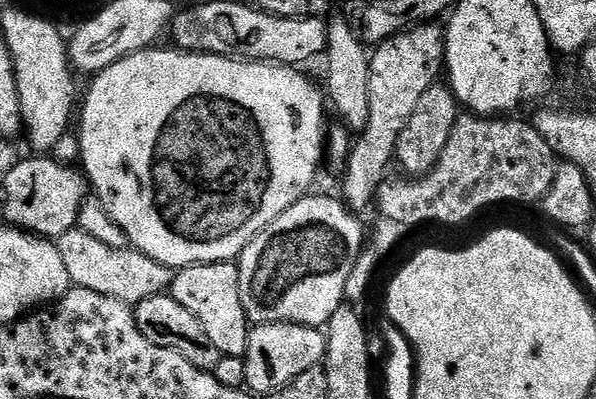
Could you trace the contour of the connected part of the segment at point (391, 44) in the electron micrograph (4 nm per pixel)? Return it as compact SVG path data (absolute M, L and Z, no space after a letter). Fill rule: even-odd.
M437 24L414 26L404 34L388 38L372 51L371 68L371 116L367 128L360 131L361 138L352 143L347 159L345 194L343 201L350 210L362 212L374 205L377 190L390 173L389 165L395 162L399 136L411 121L411 115L423 92L431 88L442 77L445 70L445 30ZM389 170L389 171L388 171Z

